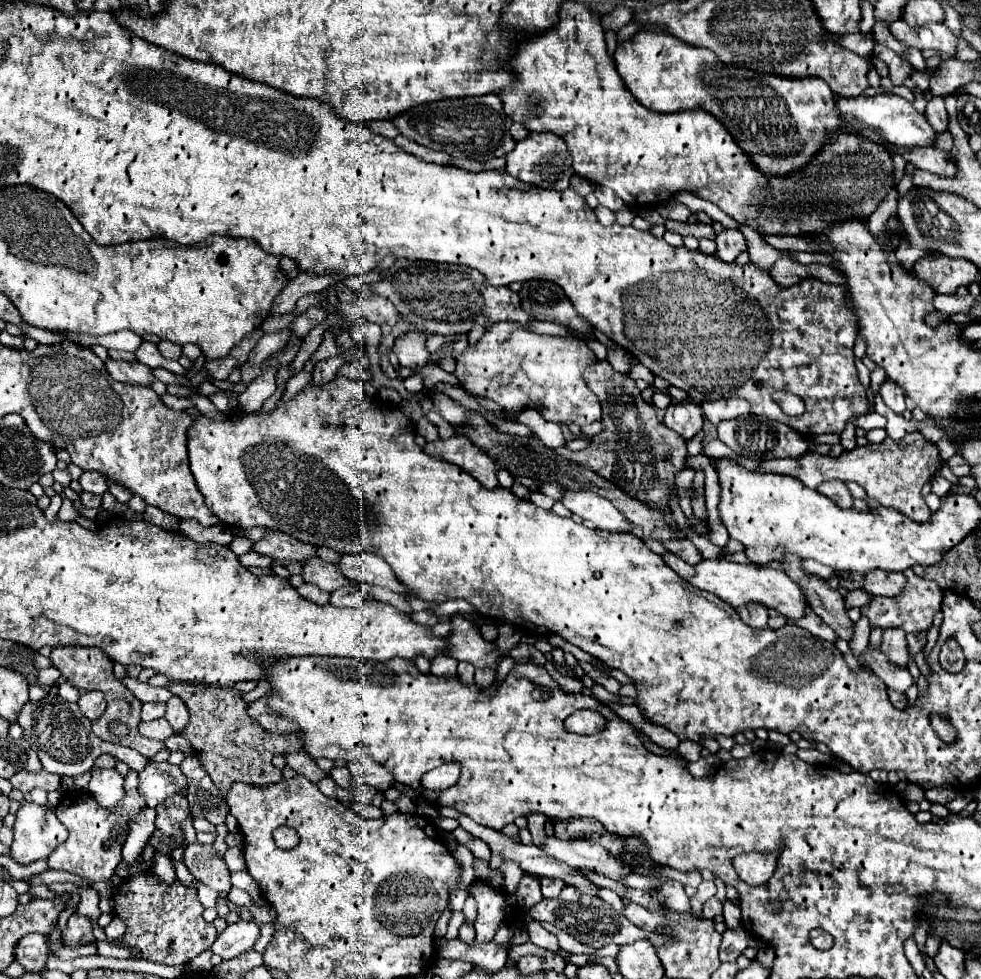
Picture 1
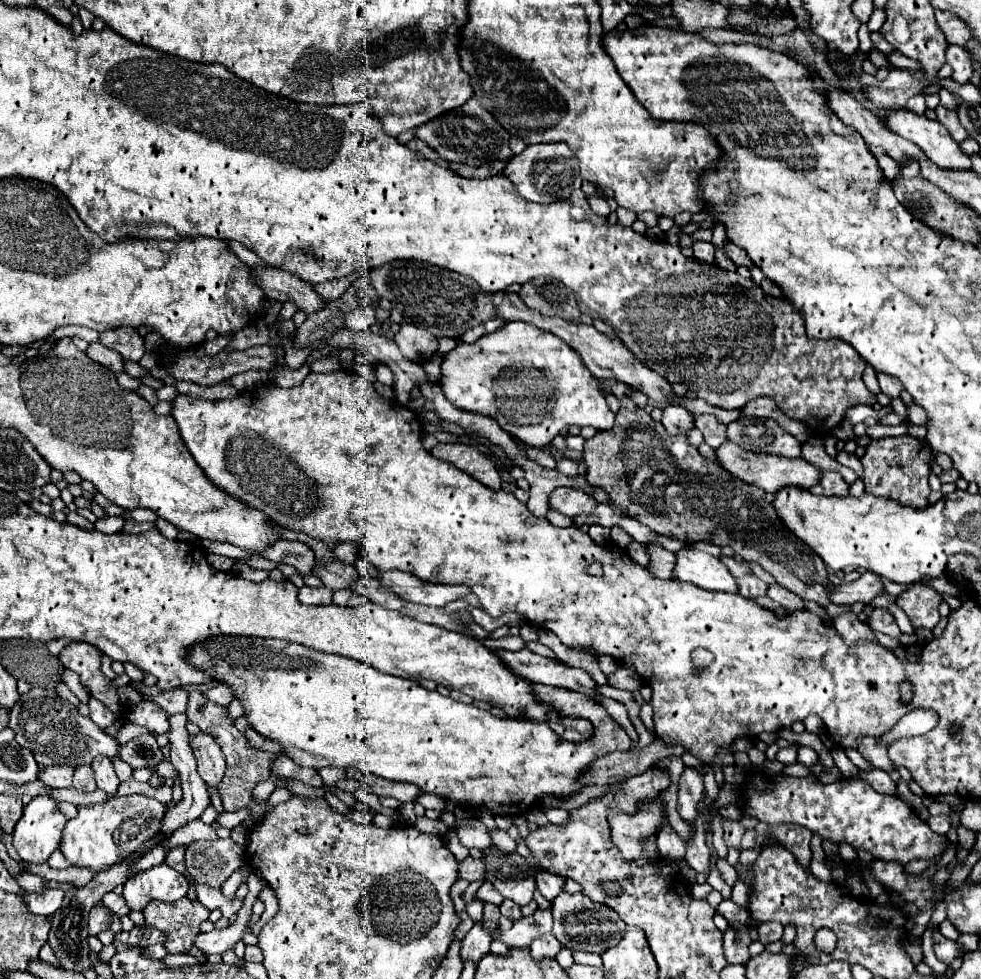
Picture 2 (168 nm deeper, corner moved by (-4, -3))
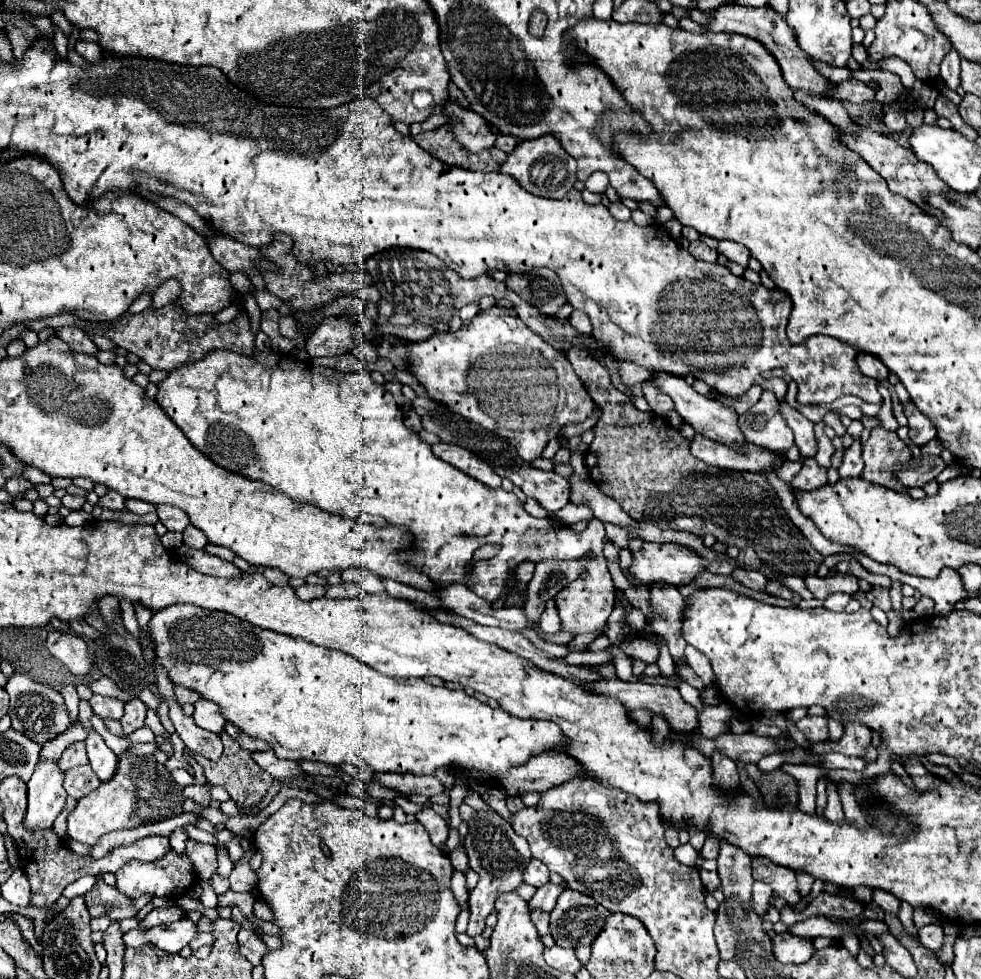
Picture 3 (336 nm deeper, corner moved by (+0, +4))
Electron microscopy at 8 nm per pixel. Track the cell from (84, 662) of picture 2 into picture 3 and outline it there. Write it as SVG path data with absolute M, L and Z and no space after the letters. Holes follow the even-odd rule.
M50 630L46 646L52 656L56 656L72 674L88 674L92 668L92 656L88 652L88 644L72 634Z

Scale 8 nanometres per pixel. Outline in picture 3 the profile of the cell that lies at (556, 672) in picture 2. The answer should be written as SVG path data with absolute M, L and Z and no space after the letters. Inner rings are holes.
M600 664L592 668L600 678L596 682L584 684L586 690L600 694L600 696L612 696L618 702L622 702L622 706L626 710L648 710L652 716L662 714L666 718L666 722L670 724L672 732L690 732L698 728L698 712L694 706L686 704L678 692L678 688L672 686L660 686L660 684L644 684L644 682L624 682L616 676L614 666L612 664Z

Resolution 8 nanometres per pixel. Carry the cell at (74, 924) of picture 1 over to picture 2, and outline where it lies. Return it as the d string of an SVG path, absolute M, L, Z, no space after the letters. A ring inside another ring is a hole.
M98 903L92 911L90 911L90 921L88 921L88 929L90 929L90 935L98 935L100 931L108 929L112 923L112 911Z

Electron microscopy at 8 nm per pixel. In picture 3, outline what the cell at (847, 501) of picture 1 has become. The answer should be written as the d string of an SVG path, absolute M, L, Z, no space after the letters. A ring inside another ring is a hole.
M806 458L802 462L802 470L792 480L792 486L798 490L812 490L812 488L820 488L824 484L828 484L826 468L818 466L814 458Z

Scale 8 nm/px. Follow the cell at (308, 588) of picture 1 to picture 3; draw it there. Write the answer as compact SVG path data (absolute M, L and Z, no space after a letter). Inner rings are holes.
M302 584L296 588L296 596L300 600L314 600L314 598L322 598L326 594L326 586L320 584Z

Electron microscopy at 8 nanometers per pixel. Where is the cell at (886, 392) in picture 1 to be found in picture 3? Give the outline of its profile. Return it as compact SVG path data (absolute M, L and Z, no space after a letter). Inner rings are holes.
M858 352L858 366L860 366L862 374L866 374L874 380L888 380L888 376L890 376L888 368L876 356L870 356L868 352Z

